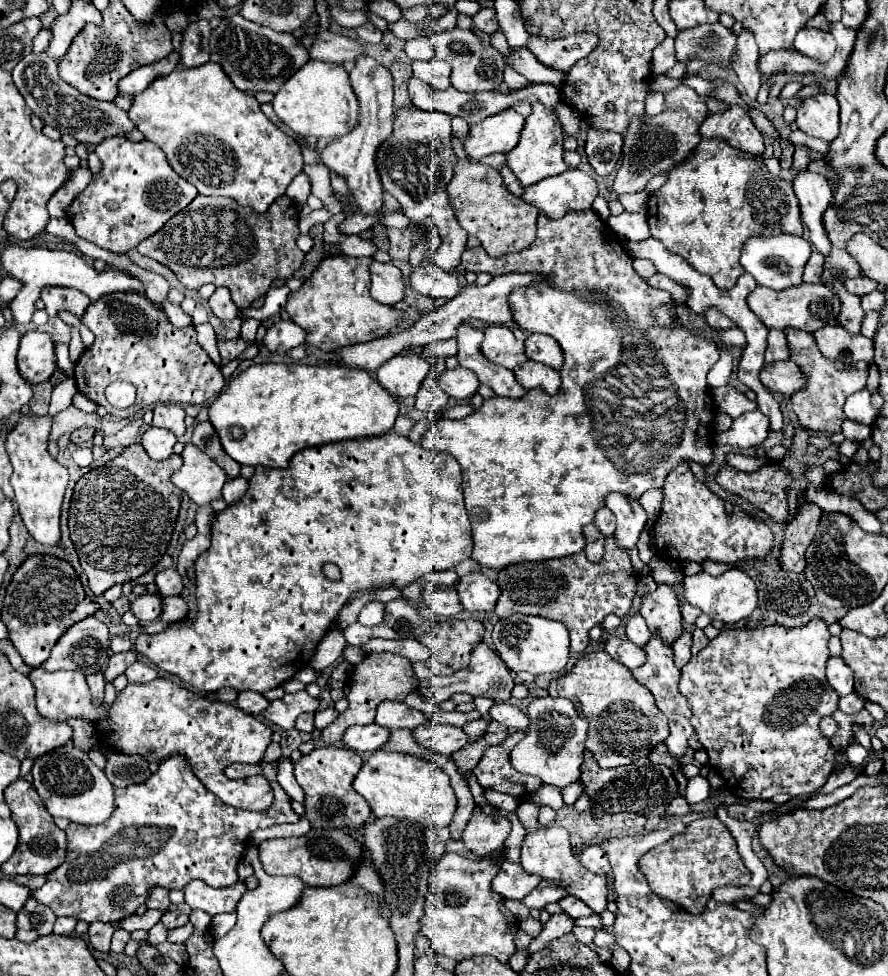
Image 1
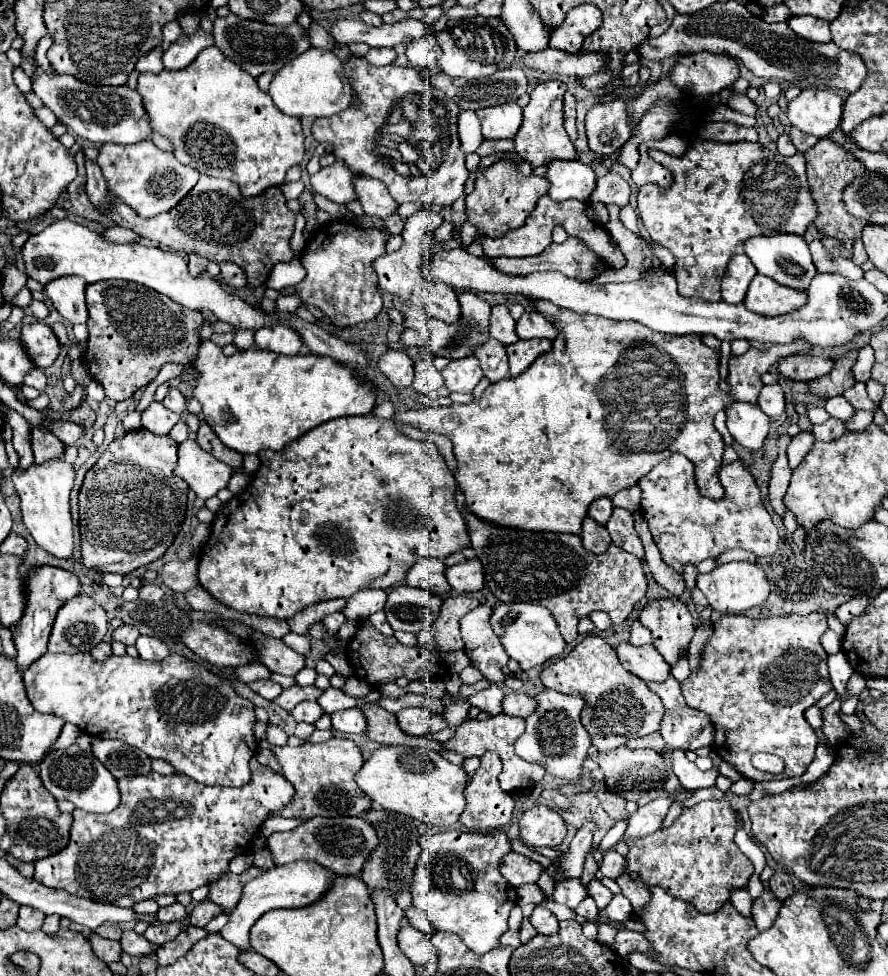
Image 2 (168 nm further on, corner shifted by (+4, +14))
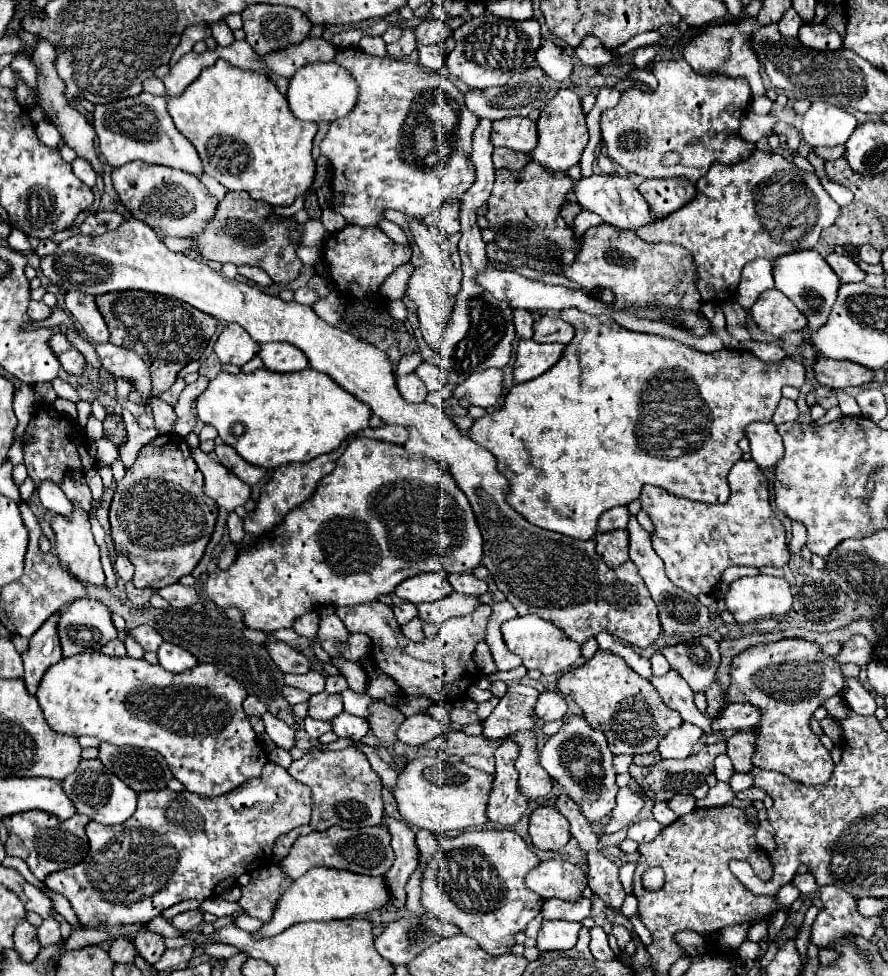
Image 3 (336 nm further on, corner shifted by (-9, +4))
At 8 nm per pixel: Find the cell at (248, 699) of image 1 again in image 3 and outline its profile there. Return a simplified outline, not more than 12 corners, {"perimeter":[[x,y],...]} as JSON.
{"perimeter":[[282,688],[282,696],[290,706],[310,698],[298,688]]}

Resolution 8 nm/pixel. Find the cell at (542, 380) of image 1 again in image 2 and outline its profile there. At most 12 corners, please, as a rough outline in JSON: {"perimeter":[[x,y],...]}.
{"perimeter":[[549,338],[519,340],[507,346],[509,372],[519,376],[543,352]]}

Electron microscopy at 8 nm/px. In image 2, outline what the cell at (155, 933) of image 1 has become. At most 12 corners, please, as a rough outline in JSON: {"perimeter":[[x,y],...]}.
{"perimeter":[[181,922],[149,926],[145,938],[155,946],[171,942],[181,932]]}

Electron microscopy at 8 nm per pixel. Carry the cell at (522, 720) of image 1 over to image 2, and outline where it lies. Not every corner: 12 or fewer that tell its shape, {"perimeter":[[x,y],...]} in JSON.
{"perimeter":[[511,692],[503,700],[509,716],[527,718],[535,712],[535,698]]}

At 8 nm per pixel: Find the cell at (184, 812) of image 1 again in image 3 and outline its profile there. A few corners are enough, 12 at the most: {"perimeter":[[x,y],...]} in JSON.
{"perimeter":[[282,766],[220,798],[140,792],[44,886],[144,924],[268,866],[310,822]]}

